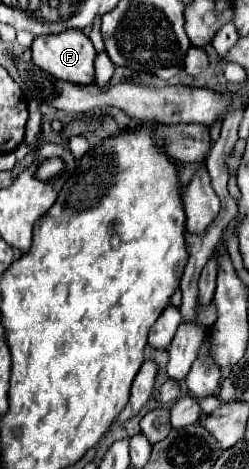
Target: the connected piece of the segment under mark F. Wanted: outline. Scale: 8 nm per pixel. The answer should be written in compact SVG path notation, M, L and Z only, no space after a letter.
M70 29L64 33L46 33L46 37L36 37L32 43L32 61L40 69L62 81L78 85L94 83L94 59L96 59L96 49L92 41L78 29Z

